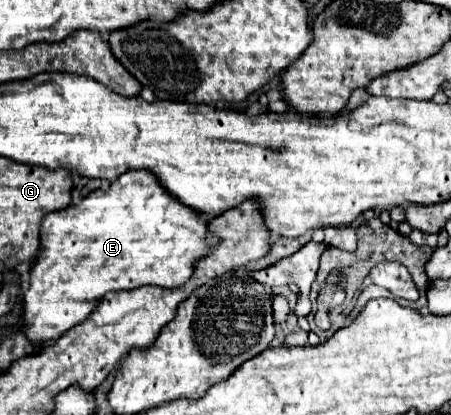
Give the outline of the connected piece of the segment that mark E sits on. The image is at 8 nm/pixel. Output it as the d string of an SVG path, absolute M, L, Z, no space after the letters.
M127 171L107 187L91 191L79 205L69 205L43 219L41 247L31 267L29 289L23 293L19 329L33 345L43 345L57 339L57 335L63 335L73 323L81 323L109 291L131 291L143 285L165 289L179 287L191 277L197 259L205 257L215 243L217 239L209 235L207 223L199 221L195 211L189 211L189 207L177 203L177 199L165 195L165 191L157 187L153 175L147 171Z

